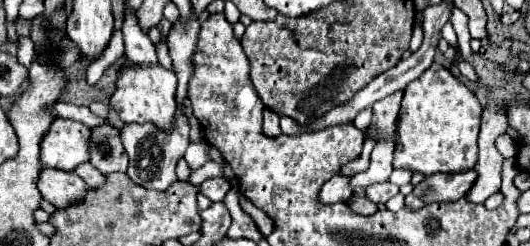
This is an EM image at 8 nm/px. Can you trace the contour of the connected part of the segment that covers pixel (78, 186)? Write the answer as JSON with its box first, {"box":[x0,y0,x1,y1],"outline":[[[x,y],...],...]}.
{"box":[37,169,85,207],"outline":[[[41,169],[41,181],[37,181],[37,187],[41,189],[41,195],[57,205],[67,207],[73,201],[79,201],[85,197],[85,181],[73,171],[65,173],[61,169]]]}

